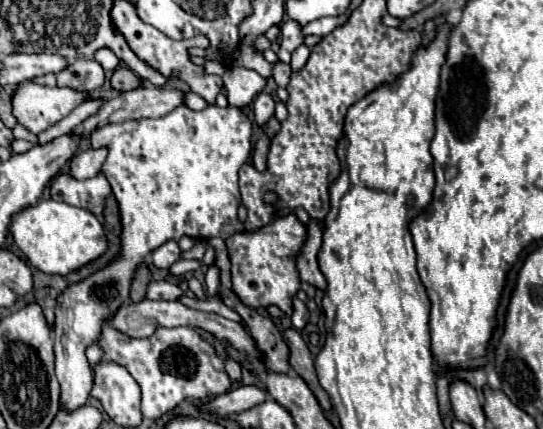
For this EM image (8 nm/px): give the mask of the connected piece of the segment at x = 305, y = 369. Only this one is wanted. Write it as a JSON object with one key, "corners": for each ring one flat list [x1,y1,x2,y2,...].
{"corners":[[293,327,283,331,283,339,289,345,289,365,309,385,309,389,315,393,321,407,329,409,331,401,329,401,329,395,325,393,325,389,321,389,321,385,319,385,319,379,317,379,317,373,315,373,315,367,313,367,313,357,307,349,307,343,299,335,299,331,293,329]]}

